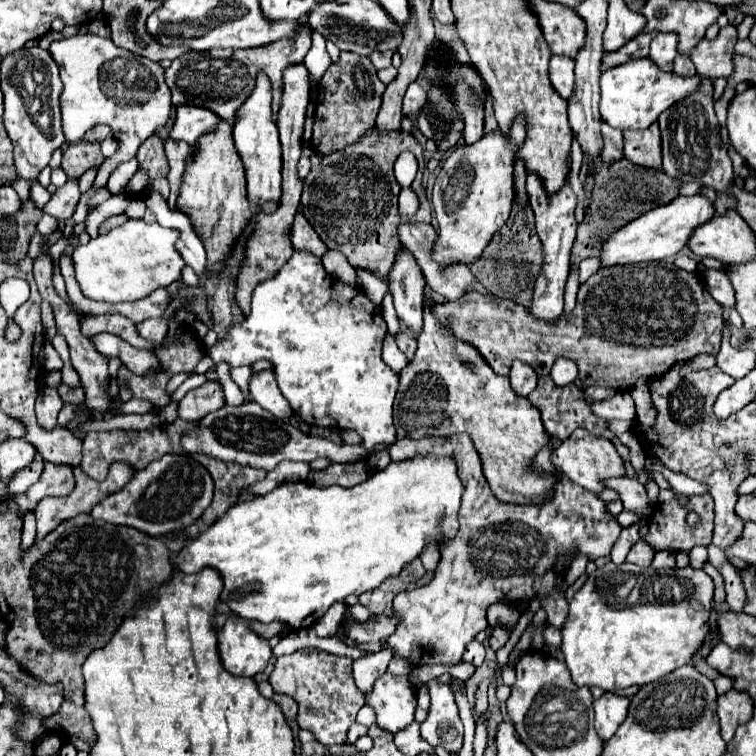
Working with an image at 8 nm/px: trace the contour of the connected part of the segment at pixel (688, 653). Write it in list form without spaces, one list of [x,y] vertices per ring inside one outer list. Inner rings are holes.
[[[608,563],[594,571],[580,591],[574,593],[570,601],[570,613],[562,627],[562,653],[564,661],[572,673],[572,681],[582,685],[598,685],[604,691],[624,689],[630,685],[652,683],[674,669],[690,663],[696,651],[708,637],[708,609],[712,607],[714,581],[702,569],[684,567],[684,569],[652,569],[632,563],[622,563],[616,567]],[[680,581],[684,585],[686,597],[676,601],[672,599],[672,587]]]

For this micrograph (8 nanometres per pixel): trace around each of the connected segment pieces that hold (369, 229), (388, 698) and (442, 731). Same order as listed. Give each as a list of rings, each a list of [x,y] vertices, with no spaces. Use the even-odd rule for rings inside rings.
[[[368,131],[360,143],[348,145],[344,151],[324,155],[318,167],[312,167],[304,179],[302,191],[302,213],[326,243],[328,249],[340,251],[354,267],[376,273],[382,279],[388,279],[392,263],[400,251],[406,251],[396,239],[396,227],[402,223],[398,217],[398,193],[400,183],[394,177],[394,161],[402,151],[412,151],[418,159],[418,175],[412,183],[412,189],[420,197],[420,209],[414,217],[416,223],[430,223],[430,205],[426,191],[420,183],[424,157],[422,145],[414,135],[404,131]]]
[[[386,671],[374,683],[374,691],[366,695],[366,703],[376,709],[376,723],[392,733],[414,721],[416,693],[408,687],[408,677],[396,677]]]
[[[438,677],[426,683],[430,689],[430,709],[426,721],[420,725],[422,739],[430,745],[442,745],[448,753],[458,753],[462,749],[462,721],[458,715],[458,705],[448,683],[440,683]]]

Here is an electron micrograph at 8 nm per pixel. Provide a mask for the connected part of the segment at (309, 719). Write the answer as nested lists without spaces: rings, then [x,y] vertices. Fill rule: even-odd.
[[[302,649],[290,655],[278,657],[274,671],[270,675],[270,685],[278,693],[288,693],[298,703],[298,725],[316,735],[324,745],[344,743],[348,739],[348,729],[356,721],[356,713],[364,705],[364,695],[352,679],[352,659],[336,657],[318,649]]]

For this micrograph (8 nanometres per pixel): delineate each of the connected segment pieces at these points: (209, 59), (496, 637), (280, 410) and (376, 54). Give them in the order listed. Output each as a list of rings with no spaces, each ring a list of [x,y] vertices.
[[[308,15],[300,17],[300,31],[296,31],[296,39],[278,39],[276,43],[256,47],[256,49],[212,49],[212,51],[188,51],[182,57],[174,59],[166,69],[166,85],[172,89],[174,105],[196,105],[216,111],[216,115],[224,121],[232,121],[236,109],[246,101],[256,83],[256,73],[262,69],[268,73],[274,87],[274,119],[280,107],[280,87],[282,87],[282,71],[290,63],[302,63],[308,47],[312,45],[312,27],[308,27]]]
[[[500,627],[492,629],[492,635],[490,635],[490,647],[492,647],[494,651],[498,651],[498,649],[508,641],[508,637],[510,637],[510,633],[504,631],[504,629],[500,629]]]
[[[272,369],[254,373],[254,377],[250,379],[250,393],[252,393],[252,399],[260,407],[270,411],[278,419],[292,417],[294,411],[286,398],[280,395],[280,389],[276,387],[276,377],[272,375]]]
[[[372,51],[370,55],[376,69],[386,69],[392,65],[392,53],[390,51]]]

